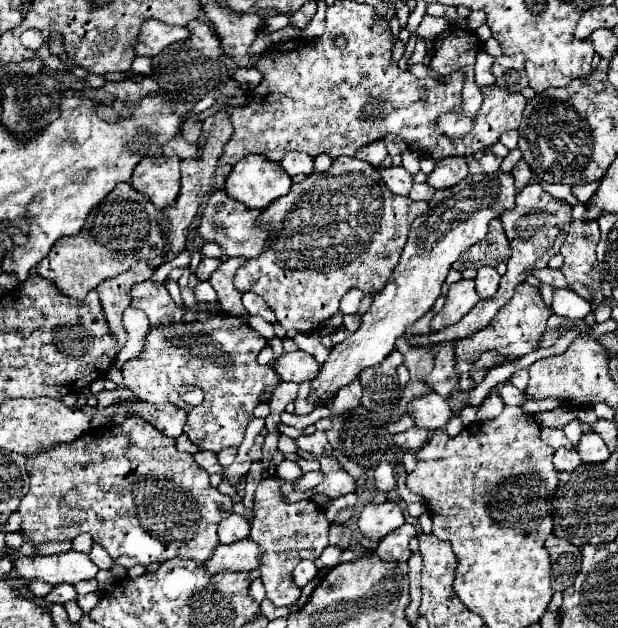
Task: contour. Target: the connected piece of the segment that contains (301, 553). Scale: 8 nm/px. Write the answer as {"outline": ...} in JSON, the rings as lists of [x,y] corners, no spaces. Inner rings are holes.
{"outline":[[[265,478],[259,482],[253,510],[255,518],[251,522],[249,538],[261,548],[259,570],[267,598],[273,602],[273,606],[291,606],[301,594],[301,588],[293,584],[291,572],[303,558],[319,558],[323,548],[329,546],[329,522],[325,518],[325,512],[309,500],[299,500],[295,504],[283,502],[275,478]]]}

